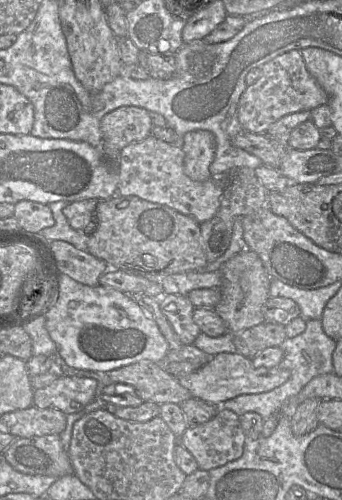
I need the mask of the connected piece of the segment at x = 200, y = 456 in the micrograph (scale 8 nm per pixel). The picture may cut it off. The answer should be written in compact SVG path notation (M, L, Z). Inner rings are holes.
M219 409L207 422L195 427L187 427L179 443L192 454L199 469L210 471L239 458L246 437L239 425L238 415L228 409Z

